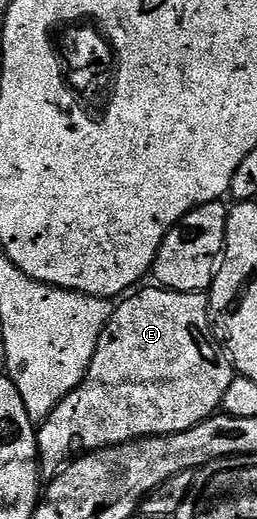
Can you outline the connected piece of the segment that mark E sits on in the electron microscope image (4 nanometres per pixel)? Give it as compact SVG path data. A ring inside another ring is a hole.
M157 285L149 286L143 286L137 293L127 294L115 306L104 333L100 333L100 341L96 345L96 353L88 365L88 373L84 377L84 381L80 381L80 385L76 389L72 389L72 393L68 393L68 397L64 397L64 401L60 401L60 405L56 405L56 409L52 409L52 413L47 419L41 420L37 433L38 457L40 471L43 476L53 477L57 475L65 464L75 458L76 453L99 451L101 447L115 447L121 443L133 443L136 439L148 439L155 435L175 435L181 431L192 429L197 423L203 423L205 419L209 419L221 408L224 393L228 390L228 385L232 385L232 381L236 378L236 372L233 366L224 358L223 352L219 348L219 352L214 348L212 316L207 296L202 293L167 291Z

